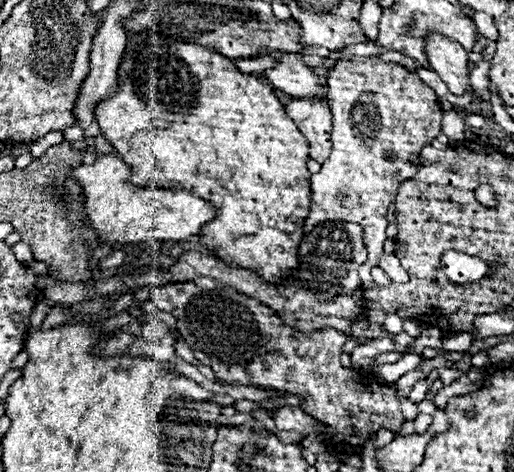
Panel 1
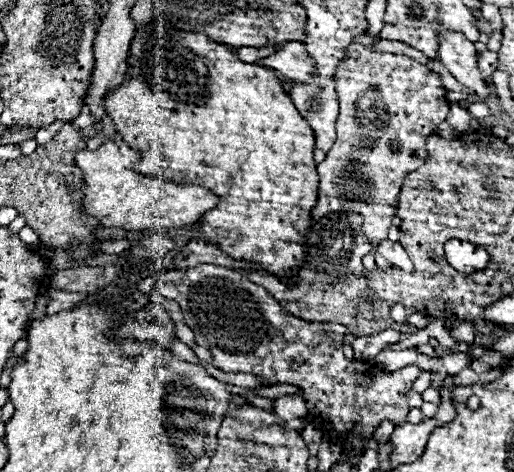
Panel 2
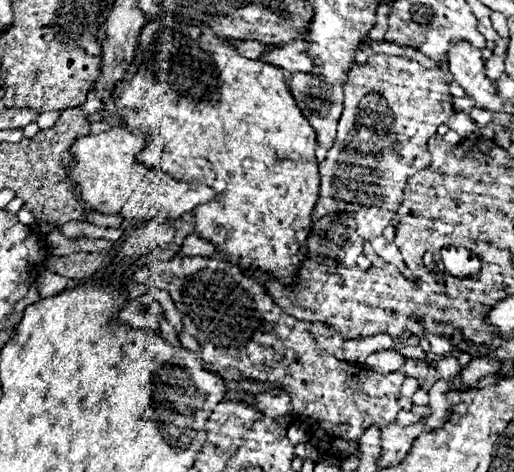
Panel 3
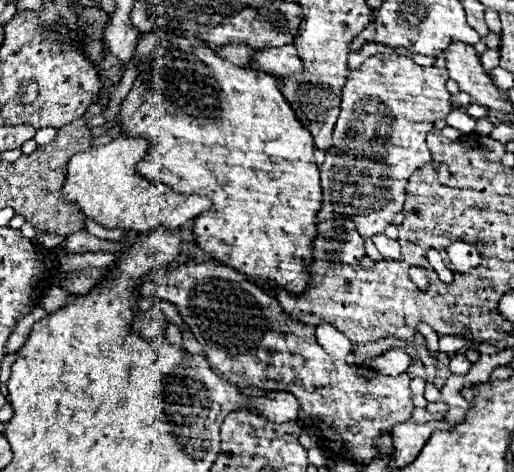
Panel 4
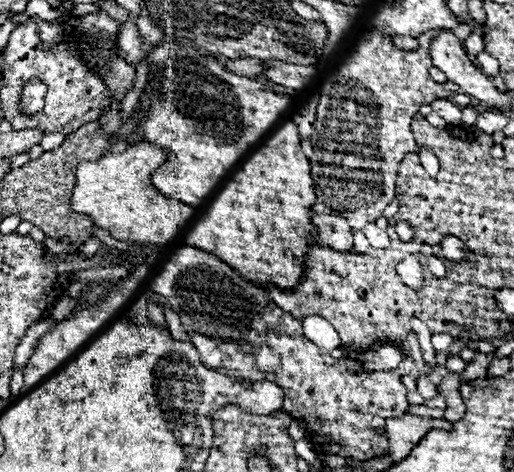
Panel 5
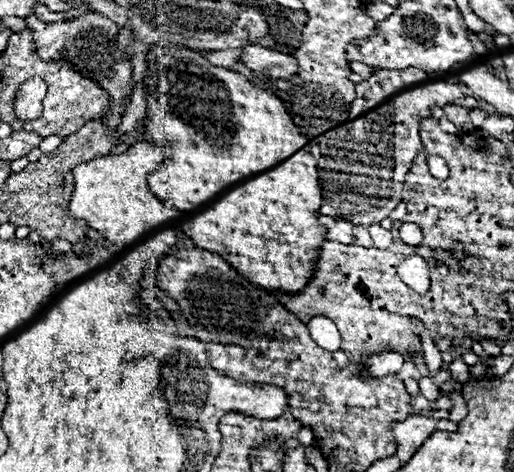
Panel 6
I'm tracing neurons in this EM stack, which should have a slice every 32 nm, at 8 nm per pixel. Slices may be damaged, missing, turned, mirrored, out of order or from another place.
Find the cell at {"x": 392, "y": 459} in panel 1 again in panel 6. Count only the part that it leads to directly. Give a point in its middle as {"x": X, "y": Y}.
{"x": 412, "y": 433}

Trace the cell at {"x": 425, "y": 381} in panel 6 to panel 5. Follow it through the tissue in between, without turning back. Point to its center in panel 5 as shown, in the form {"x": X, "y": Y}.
{"x": 425, "y": 388}

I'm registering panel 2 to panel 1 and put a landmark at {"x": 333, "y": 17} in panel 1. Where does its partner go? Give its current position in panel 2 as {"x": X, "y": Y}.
{"x": 339, "y": 5}

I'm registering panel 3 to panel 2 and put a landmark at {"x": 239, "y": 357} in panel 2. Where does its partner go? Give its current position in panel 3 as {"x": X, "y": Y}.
{"x": 230, "y": 350}

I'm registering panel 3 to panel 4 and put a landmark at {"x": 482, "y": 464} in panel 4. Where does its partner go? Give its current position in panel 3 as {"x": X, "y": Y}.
{"x": 467, "y": 470}

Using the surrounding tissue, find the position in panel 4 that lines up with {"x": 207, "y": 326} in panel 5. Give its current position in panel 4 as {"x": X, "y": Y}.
{"x": 219, "y": 336}

